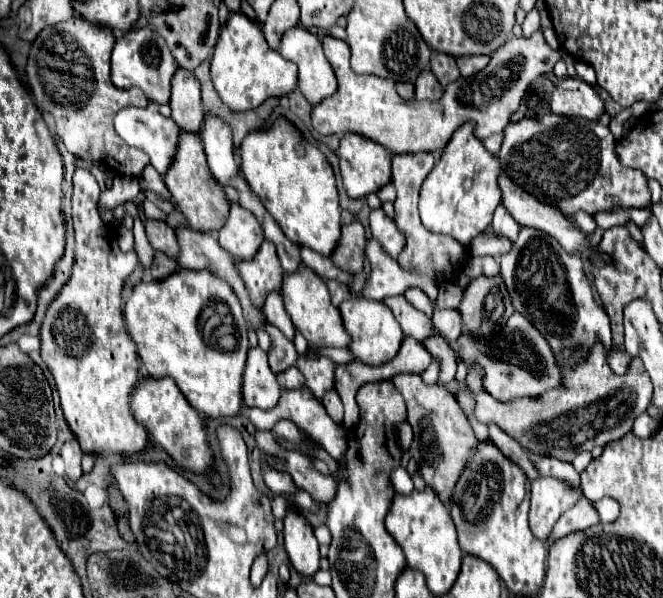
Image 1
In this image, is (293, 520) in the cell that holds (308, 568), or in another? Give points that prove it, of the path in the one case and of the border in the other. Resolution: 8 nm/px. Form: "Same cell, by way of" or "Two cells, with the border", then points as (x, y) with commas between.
Same cell, by way of (305, 549)

